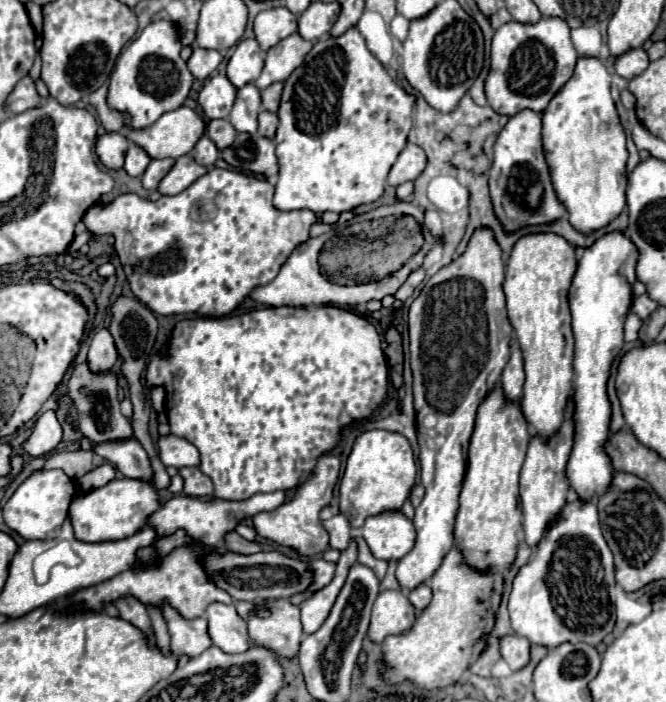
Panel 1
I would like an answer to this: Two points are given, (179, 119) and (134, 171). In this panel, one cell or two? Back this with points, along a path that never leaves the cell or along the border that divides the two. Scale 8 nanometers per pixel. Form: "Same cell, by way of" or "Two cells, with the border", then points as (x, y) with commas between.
Two cells, with the border (129, 141), (135, 142), (137, 145), (140, 145), (143, 149), (145, 149), (147, 155), (149, 155), (149, 157), (151, 157), (152, 160)

